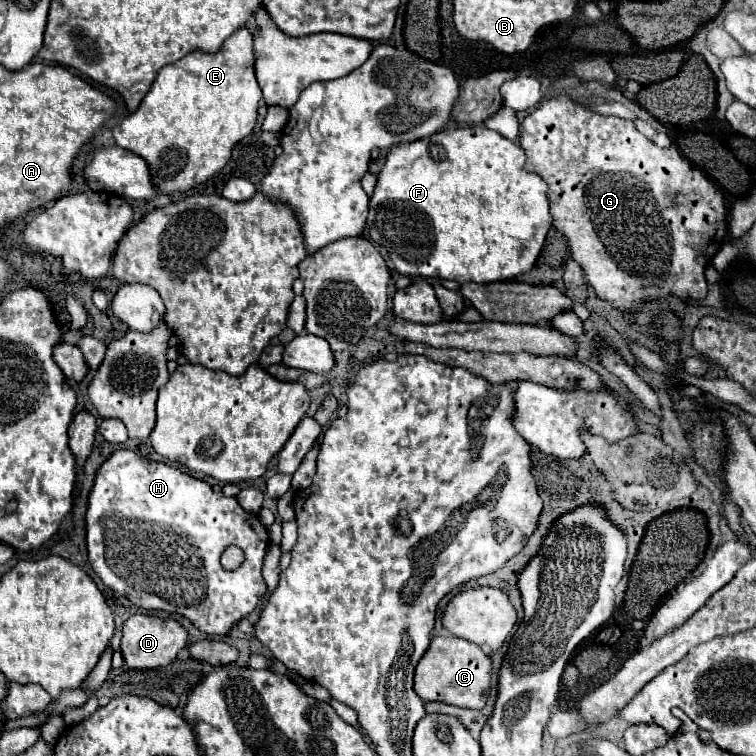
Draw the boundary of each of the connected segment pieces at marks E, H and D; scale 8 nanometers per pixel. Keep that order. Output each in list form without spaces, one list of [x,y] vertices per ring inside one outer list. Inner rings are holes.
[[[244,26],[238,28],[214,54],[192,52],[182,60],[164,66],[138,110],[132,112],[124,122],[112,128],[114,140],[120,148],[138,154],[148,162],[150,178],[158,194],[174,196],[180,192],[188,192],[198,184],[206,182],[210,176],[220,172],[232,154],[232,148],[238,140],[248,136],[258,118],[258,102],[262,98],[260,86],[254,76],[254,48],[252,48],[252,32]]]
[[[116,450],[104,464],[102,468],[98,470],[96,474],[96,482],[94,482],[94,488],[90,492],[90,498],[88,498],[88,512],[86,512],[86,544],[88,544],[88,560],[90,560],[90,566],[94,568],[94,572],[102,578],[102,582],[112,588],[114,592],[126,596],[134,606],[138,608],[144,608],[144,610],[162,610],[162,612],[168,612],[168,614],[180,614],[184,618],[188,618],[200,632],[208,634],[208,636],[228,636],[232,626],[238,624],[242,618],[246,618],[258,604],[260,600],[264,598],[266,594],[266,582],[262,578],[262,562],[264,562],[264,556],[266,556],[266,548],[268,548],[268,530],[262,526],[260,518],[256,518],[254,514],[246,512],[236,498],[228,498],[224,496],[222,492],[214,492],[210,488],[208,482],[204,480],[198,480],[198,478],[192,478],[184,472],[180,472],[178,468],[174,466],[168,466],[164,462],[154,462],[154,460],[148,460],[146,456],[140,456],[140,454],[134,454],[130,450]],[[228,546],[238,546],[242,548],[244,552],[244,562],[240,568],[236,570],[224,570],[222,564],[220,564],[220,556],[222,552],[228,548]]]
[[[134,614],[124,622],[120,650],[128,668],[148,670],[148,668],[160,668],[160,666],[172,664],[178,652],[186,648],[186,642],[188,642],[188,632],[180,622],[172,618],[150,616],[150,614]]]

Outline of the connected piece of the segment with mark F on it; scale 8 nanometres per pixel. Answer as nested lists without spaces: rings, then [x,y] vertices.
[[[484,124],[478,126],[466,126],[466,128],[448,128],[440,130],[434,136],[420,138],[410,144],[396,146],[388,152],[386,164],[382,172],[378,174],[378,184],[374,190],[374,196],[370,198],[370,212],[368,212],[368,238],[392,260],[394,268],[402,276],[422,276],[422,278],[444,278],[444,280],[454,280],[458,284],[464,282],[476,282],[476,284],[488,284],[488,282],[500,282],[500,280],[514,280],[520,274],[526,274],[534,268],[540,250],[544,246],[546,234],[552,226],[552,214],[548,208],[548,198],[546,198],[546,182],[538,174],[530,174],[524,170],[524,160],[526,154],[522,152],[522,146],[506,140],[498,132],[486,128]]]

